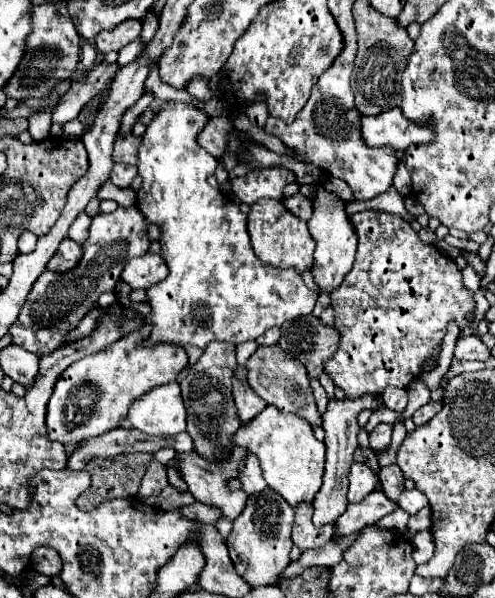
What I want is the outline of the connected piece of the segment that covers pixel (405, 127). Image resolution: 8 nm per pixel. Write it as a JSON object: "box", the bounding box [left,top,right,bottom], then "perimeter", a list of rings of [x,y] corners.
{"box":[362,107,434,151],"perimeter":[[[392,107],[376,117],[362,117],[362,135],[370,147],[392,145],[398,151],[414,143],[432,143],[434,131],[428,123],[414,123],[404,117],[400,107]]]}

